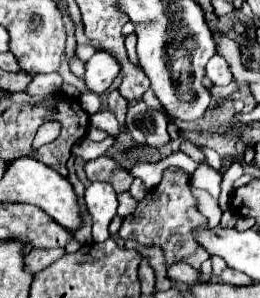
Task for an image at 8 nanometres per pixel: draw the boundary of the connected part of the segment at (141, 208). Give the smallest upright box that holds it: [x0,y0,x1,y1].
[119,167,209,269]

